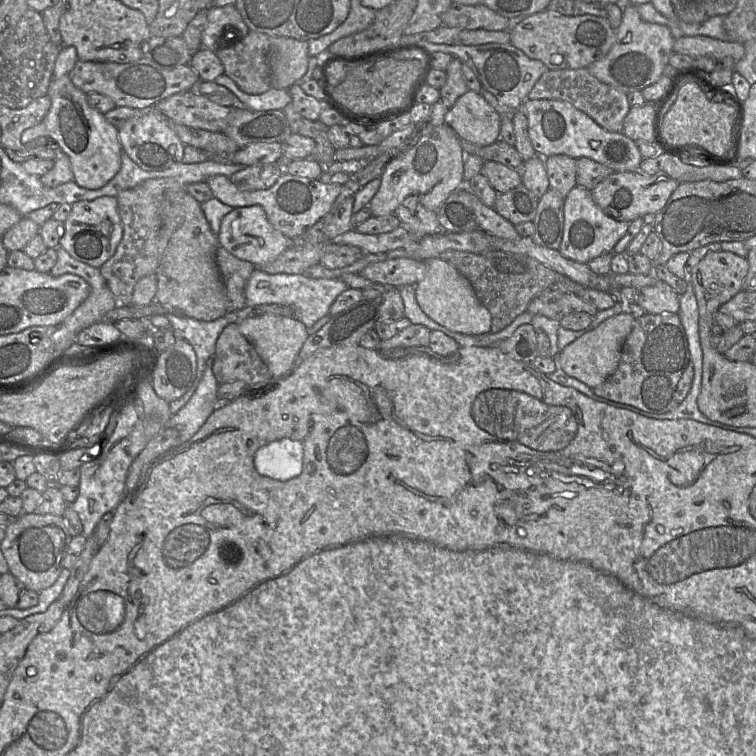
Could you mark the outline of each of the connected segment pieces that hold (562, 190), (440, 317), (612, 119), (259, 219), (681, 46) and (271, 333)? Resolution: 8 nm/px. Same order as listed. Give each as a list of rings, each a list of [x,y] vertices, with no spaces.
[[[552,155],[544,158],[544,166],[550,188],[565,198],[569,191],[577,185],[576,159],[567,155]]]
[[[439,258],[425,261],[425,277],[414,286],[415,298],[422,311],[450,331],[465,335],[491,332],[492,317],[480,302],[470,282],[449,262]]]
[[[587,68],[547,70],[535,83],[528,99],[565,101],[609,132],[622,132],[623,120],[630,109],[625,93],[601,82]]]
[[[260,205],[233,208],[221,220],[217,238],[219,245],[233,256],[248,261],[255,267],[263,266],[275,259],[291,246],[292,240],[272,226]]]
[[[682,36],[675,39],[673,51],[692,58],[710,56],[717,58],[731,57],[739,61],[745,55],[744,44],[728,42],[705,36]]]
[[[262,314],[247,317],[239,323],[239,331],[254,346],[267,365],[272,379],[281,379],[294,369],[294,362],[308,337],[306,326],[294,317]]]

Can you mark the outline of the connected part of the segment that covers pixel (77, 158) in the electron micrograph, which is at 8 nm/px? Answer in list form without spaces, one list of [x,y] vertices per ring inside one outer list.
[[[68,74],[53,79],[47,95],[51,101],[48,113],[41,123],[22,133],[22,144],[28,145],[39,137],[51,138],[69,157],[74,181],[80,187],[91,190],[103,187],[117,174],[121,166],[122,147],[118,128],[88,103],[88,95],[72,83]]]

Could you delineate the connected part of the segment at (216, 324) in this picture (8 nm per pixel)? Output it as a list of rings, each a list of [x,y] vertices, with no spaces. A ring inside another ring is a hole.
[[[164,315],[178,338],[182,338],[193,347],[197,357],[196,377],[187,390],[180,398],[169,403],[170,411],[176,414],[191,398],[200,383],[205,368],[211,361],[216,347],[216,341],[222,330],[228,325],[224,317],[213,321],[201,321],[184,315]]]

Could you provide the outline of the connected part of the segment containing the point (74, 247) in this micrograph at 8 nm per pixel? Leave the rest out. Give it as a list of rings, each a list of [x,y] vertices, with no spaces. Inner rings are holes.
[[[102,196],[90,201],[75,202],[63,227],[64,232],[59,240],[59,246],[74,259],[100,268],[115,254],[123,237],[123,224],[116,197]]]

